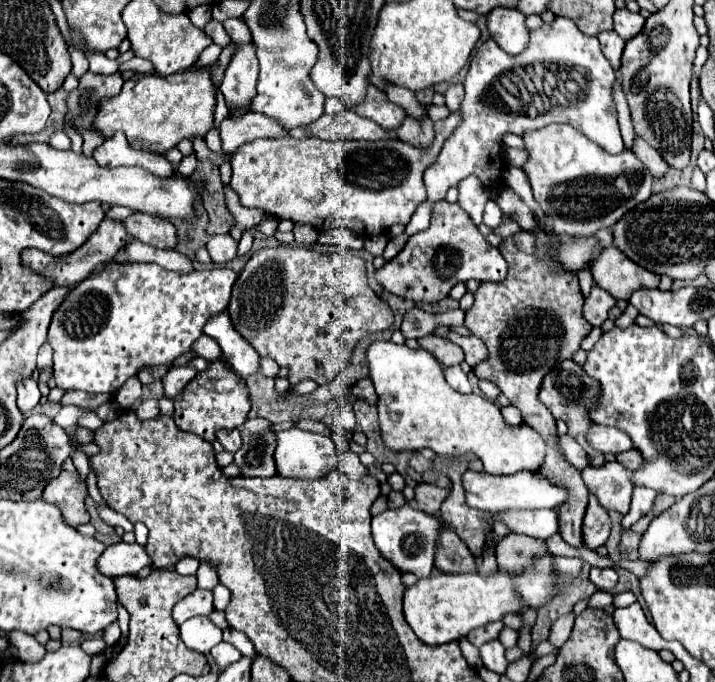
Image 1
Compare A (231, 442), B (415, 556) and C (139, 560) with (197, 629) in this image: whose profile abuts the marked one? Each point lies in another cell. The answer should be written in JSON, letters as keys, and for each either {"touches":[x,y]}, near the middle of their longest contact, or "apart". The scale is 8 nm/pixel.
{"A":"apart","B":"apart","C":"apart"}

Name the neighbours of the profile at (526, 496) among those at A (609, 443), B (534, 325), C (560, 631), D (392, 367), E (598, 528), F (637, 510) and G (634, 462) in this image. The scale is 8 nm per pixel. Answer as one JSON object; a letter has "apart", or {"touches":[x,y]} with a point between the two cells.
{"A":"apart","B":{"touches":[557,485]},"C":"apart","D":{"touches":[510,474]},"E":"apart","F":"apart","G":"apart"}

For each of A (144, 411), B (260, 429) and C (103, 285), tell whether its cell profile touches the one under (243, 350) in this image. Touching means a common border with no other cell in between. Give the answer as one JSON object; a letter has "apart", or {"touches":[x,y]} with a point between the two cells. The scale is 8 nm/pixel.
{"A":"apart","B":"apart","C":{"touches":[210,318]}}

